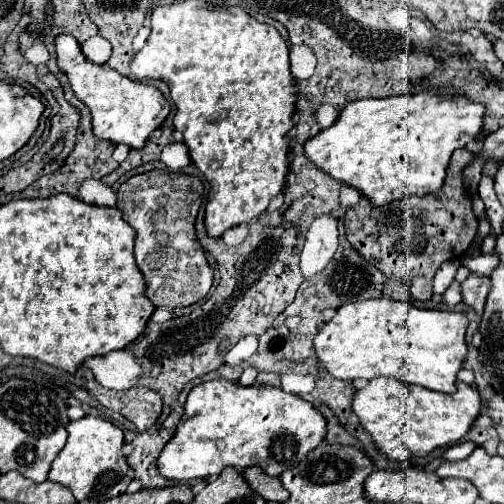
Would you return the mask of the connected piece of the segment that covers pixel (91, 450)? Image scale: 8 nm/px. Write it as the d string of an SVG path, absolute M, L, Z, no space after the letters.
M85 415L83 419L71 421L67 425L67 431L69 431L67 443L51 463L49 479L69 487L77 501L83 501L83 499L105 501L105 499L123 495L127 491L127 485L133 479L127 459L121 453L123 431L115 427L111 421L105 421L93 415Z

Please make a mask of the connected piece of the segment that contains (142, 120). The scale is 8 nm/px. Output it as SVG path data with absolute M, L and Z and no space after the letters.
M59 35L55 39L55 49L57 49L57 63L67 73L75 95L91 109L93 131L99 139L125 143L133 149L139 149L145 145L147 137L167 119L171 103L163 97L163 93L157 87L133 81L117 73L115 69L87 61L81 51L81 45L71 35Z

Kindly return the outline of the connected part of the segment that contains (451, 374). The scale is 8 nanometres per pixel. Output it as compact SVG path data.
M389 297L355 301L337 309L335 317L315 337L315 351L323 367L337 379L395 377L405 385L453 393L457 371L467 357L467 313L419 309L409 301Z

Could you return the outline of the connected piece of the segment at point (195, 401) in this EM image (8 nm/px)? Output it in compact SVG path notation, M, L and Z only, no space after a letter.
M215 379L205 381L191 389L187 403L185 403L185 415L177 427L175 437L165 445L165 449L159 455L159 469L161 475L167 479L209 479L217 477L225 467L237 467L239 471L261 465L265 473L279 477L283 471L289 471L299 465L301 459L307 457L311 449L315 449L321 441L325 441L327 433L327 421L309 401L285 393L279 387L271 385L249 385L243 387L237 381L227 379Z

